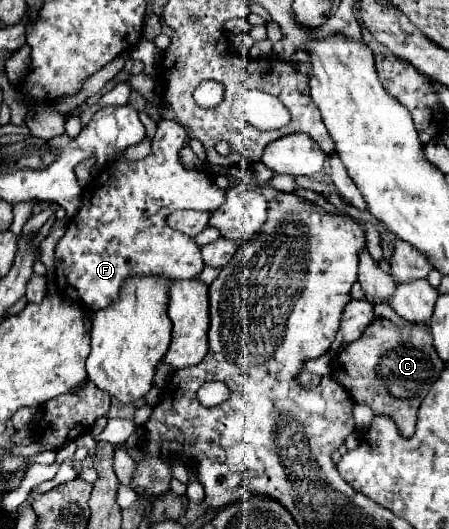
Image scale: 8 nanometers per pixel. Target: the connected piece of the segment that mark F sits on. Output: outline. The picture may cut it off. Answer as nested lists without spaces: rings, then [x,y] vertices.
[[[161,120],[157,124],[157,134],[151,140],[151,154],[141,158],[137,164],[123,162],[117,158],[107,164],[89,184],[91,188],[83,194],[83,204],[75,214],[75,220],[69,224],[65,236],[57,242],[55,248],[55,272],[59,292],[87,310],[97,312],[107,308],[121,292],[121,286],[135,276],[163,276],[169,280],[179,278],[197,278],[205,266],[201,260],[199,244],[167,226],[167,216],[175,210],[193,208],[193,210],[215,210],[225,202],[225,190],[213,184],[213,178],[207,172],[187,170],[179,162],[179,150],[187,142],[185,130],[173,120]]]

